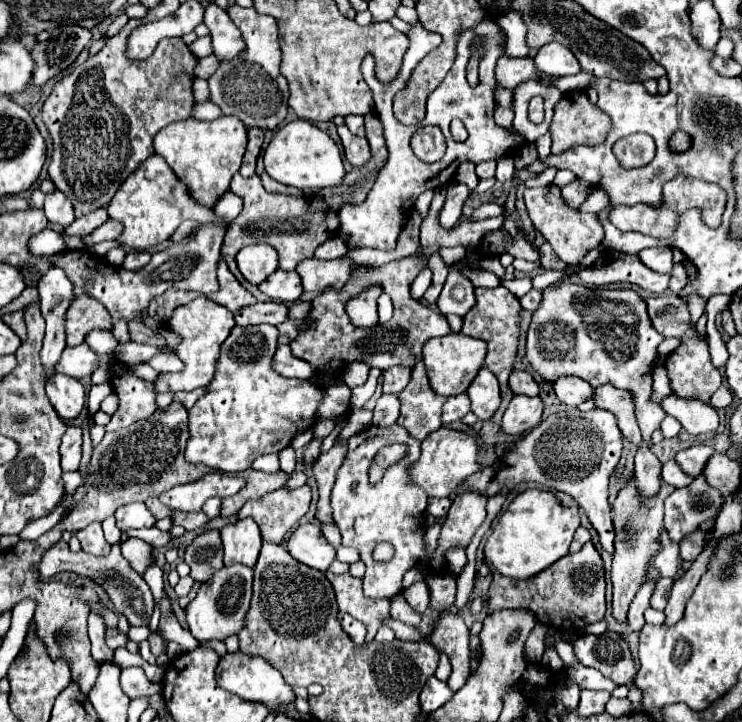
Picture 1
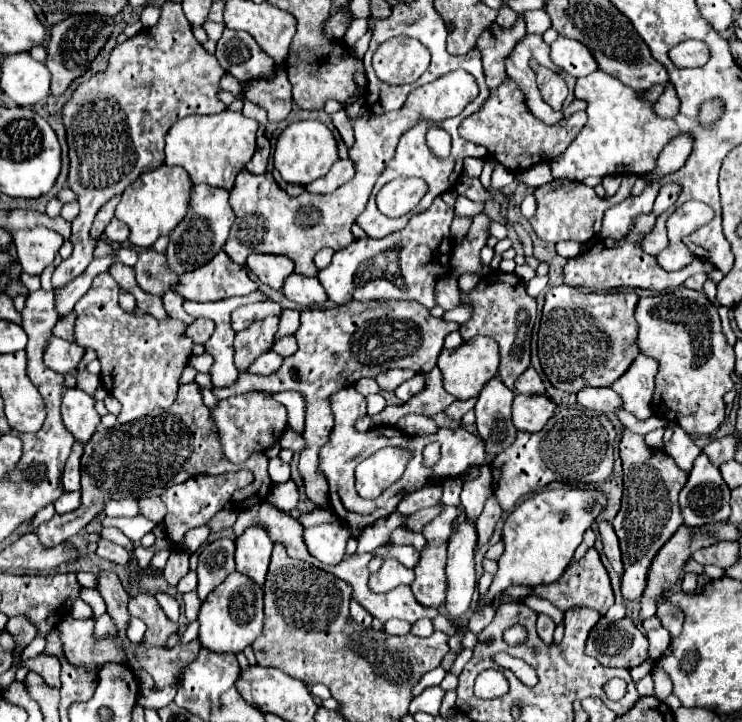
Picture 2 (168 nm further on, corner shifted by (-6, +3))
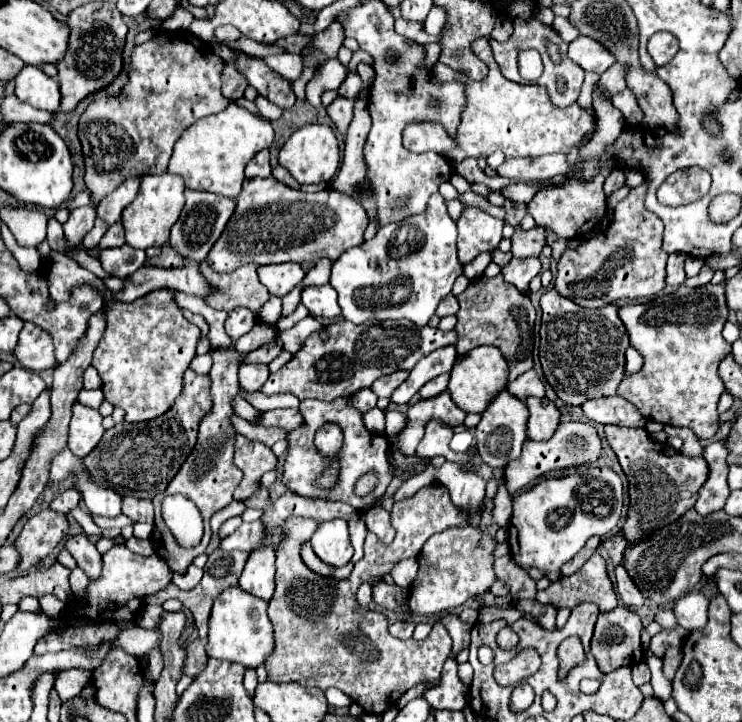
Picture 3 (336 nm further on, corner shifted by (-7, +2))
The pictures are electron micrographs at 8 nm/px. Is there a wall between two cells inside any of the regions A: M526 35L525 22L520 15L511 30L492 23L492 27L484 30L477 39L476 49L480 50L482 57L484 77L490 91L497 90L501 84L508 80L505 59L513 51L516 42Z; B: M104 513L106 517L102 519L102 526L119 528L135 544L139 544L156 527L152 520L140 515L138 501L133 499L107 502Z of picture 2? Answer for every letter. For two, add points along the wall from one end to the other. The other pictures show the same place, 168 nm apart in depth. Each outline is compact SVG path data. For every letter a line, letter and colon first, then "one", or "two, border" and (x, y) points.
A: one
B: two, border (139, 515), (133, 517), (106, 517)

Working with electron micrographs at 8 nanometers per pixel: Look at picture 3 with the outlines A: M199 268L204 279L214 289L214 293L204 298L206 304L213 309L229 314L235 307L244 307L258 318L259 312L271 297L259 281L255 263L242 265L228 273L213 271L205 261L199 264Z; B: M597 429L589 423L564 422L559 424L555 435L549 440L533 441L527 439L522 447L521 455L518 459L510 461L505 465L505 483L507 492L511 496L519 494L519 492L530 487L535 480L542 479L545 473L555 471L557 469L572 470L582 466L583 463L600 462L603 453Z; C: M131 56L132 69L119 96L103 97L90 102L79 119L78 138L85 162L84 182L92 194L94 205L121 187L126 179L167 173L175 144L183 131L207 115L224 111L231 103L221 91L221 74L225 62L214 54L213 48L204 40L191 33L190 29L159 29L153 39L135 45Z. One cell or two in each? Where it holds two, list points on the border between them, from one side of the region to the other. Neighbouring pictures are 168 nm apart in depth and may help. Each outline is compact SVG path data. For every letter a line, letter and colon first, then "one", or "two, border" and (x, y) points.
A: one
B: one
C: one

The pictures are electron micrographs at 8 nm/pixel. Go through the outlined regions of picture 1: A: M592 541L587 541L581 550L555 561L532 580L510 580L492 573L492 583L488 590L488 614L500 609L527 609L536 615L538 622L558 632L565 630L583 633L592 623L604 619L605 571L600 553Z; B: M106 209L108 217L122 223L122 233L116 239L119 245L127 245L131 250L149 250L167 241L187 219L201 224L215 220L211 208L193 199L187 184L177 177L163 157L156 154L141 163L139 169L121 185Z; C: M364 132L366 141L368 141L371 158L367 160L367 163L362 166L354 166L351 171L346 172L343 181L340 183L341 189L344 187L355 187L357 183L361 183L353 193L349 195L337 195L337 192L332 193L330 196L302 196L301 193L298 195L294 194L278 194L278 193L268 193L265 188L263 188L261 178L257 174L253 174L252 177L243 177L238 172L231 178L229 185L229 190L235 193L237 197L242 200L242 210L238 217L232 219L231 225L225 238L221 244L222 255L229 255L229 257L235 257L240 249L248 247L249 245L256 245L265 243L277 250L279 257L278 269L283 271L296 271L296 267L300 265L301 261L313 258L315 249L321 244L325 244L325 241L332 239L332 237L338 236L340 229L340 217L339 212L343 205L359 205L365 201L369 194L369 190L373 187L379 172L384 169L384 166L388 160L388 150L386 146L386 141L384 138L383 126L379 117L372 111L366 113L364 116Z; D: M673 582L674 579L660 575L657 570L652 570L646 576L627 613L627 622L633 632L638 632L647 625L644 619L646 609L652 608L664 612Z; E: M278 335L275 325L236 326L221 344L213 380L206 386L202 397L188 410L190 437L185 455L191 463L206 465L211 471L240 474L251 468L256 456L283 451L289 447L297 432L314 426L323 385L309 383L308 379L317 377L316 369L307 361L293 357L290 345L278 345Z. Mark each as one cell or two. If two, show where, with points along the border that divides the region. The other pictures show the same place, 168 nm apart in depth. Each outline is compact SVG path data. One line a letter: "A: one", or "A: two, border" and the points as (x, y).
A: one
B: one
C: one
D: two, border (660, 575), (656, 580), (654, 591), (649, 599), (650, 607)
E: two, border (278, 345), (272, 354), (271, 367), (282, 376), (307, 380)

